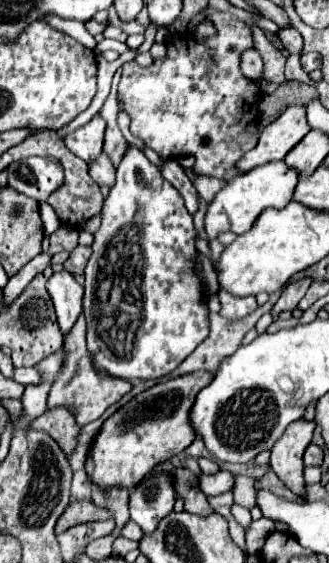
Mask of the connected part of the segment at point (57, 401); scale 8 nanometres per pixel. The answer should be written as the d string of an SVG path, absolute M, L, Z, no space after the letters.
M80 314L70 336L64 340L64 364L58 374L58 380L54 380L54 384L50 388L48 408L74 406L76 408L76 422L78 422L78 426L84 426L84 424L100 418L108 406L118 402L130 390L132 390L130 382L116 380L116 378L100 378L96 374L96 370L92 368L92 362L90 362L90 356L86 350L86 322L84 322L84 316Z

